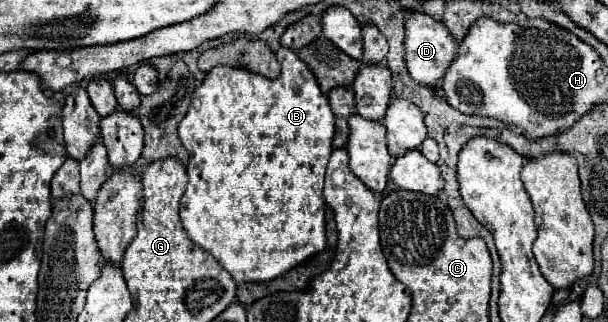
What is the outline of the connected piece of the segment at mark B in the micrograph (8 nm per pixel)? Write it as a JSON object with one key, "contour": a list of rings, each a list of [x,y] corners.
{"contour":[[[280,48],[278,50],[278,60],[282,64],[282,74],[276,80],[268,80],[260,74],[248,72],[244,68],[228,68],[228,66],[216,66],[212,68],[204,82],[194,90],[192,102],[188,108],[188,114],[178,126],[178,136],[182,146],[190,154],[188,162],[188,188],[180,200],[180,218],[182,226],[188,234],[188,238],[204,248],[208,254],[212,254],[224,270],[232,274],[232,278],[240,284],[244,282],[270,282],[284,272],[292,270],[294,266],[302,264],[306,258],[322,252],[326,248],[326,231],[325,231],[325,207],[326,202],[322,196],[322,186],[324,186],[326,175],[326,164],[332,152],[332,134],[334,134],[334,114],[330,110],[330,105],[326,95],[320,92],[318,82],[314,74],[300,62],[300,58],[290,50],[290,48]]]}

